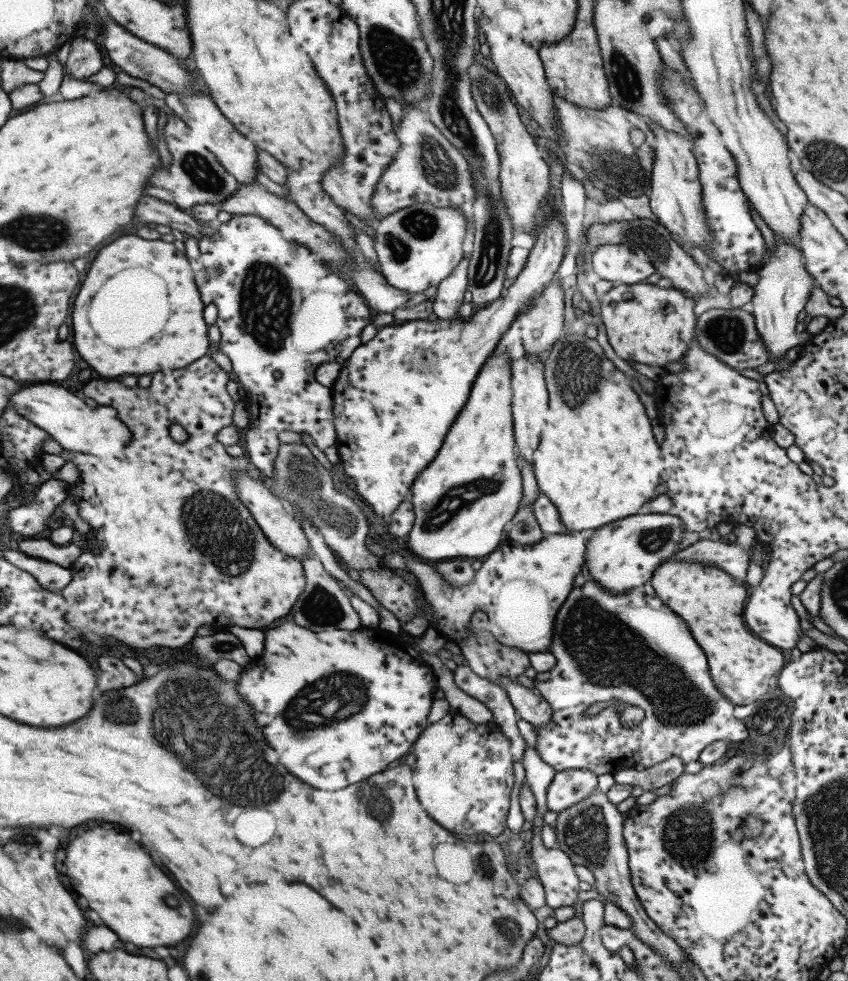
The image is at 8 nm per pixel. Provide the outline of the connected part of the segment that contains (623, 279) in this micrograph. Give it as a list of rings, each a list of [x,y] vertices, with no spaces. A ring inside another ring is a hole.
[[[603,244],[591,255],[592,270],[602,280],[632,285],[648,281],[656,272],[650,261],[625,244]]]

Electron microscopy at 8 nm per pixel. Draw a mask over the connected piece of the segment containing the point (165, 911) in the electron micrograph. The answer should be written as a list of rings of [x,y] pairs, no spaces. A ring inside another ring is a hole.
[[[104,828],[86,830],[68,842],[64,866],[74,892],[86,898],[100,920],[124,942],[134,942],[142,948],[174,946],[186,940],[196,928],[196,916],[186,894],[128,834]]]

